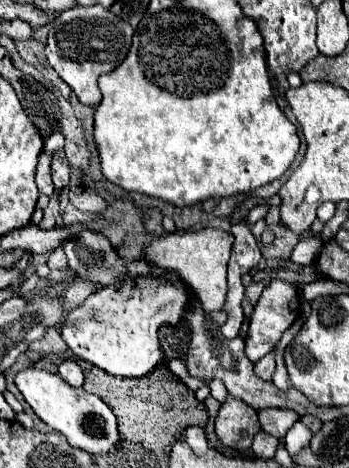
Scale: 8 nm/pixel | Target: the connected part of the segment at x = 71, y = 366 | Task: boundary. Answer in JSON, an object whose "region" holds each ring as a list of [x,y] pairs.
{"region":[[[63,361],[59,365],[59,375],[71,385],[71,387],[81,387],[83,385],[83,371],[75,361]]]}

